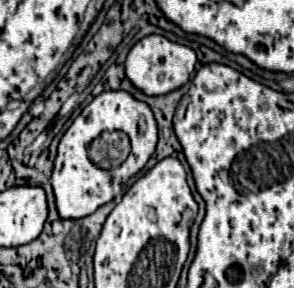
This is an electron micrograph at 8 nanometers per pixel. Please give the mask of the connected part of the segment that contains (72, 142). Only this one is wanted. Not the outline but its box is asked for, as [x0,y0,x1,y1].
[51,91,157,219]

